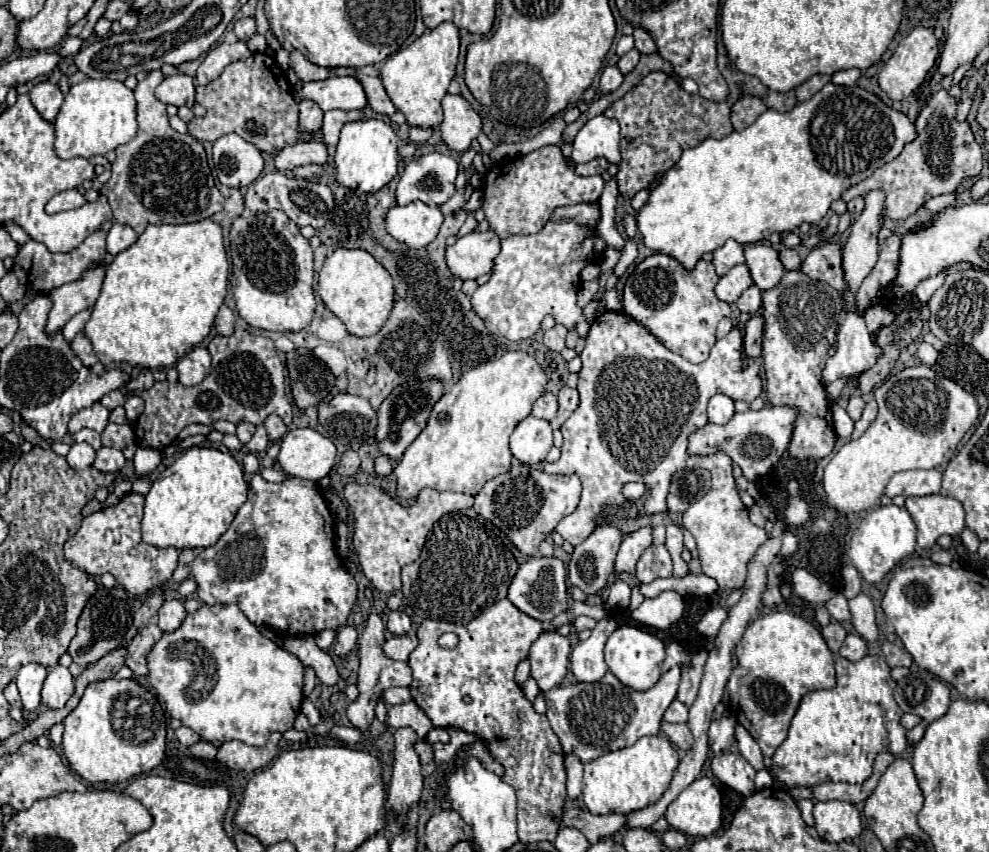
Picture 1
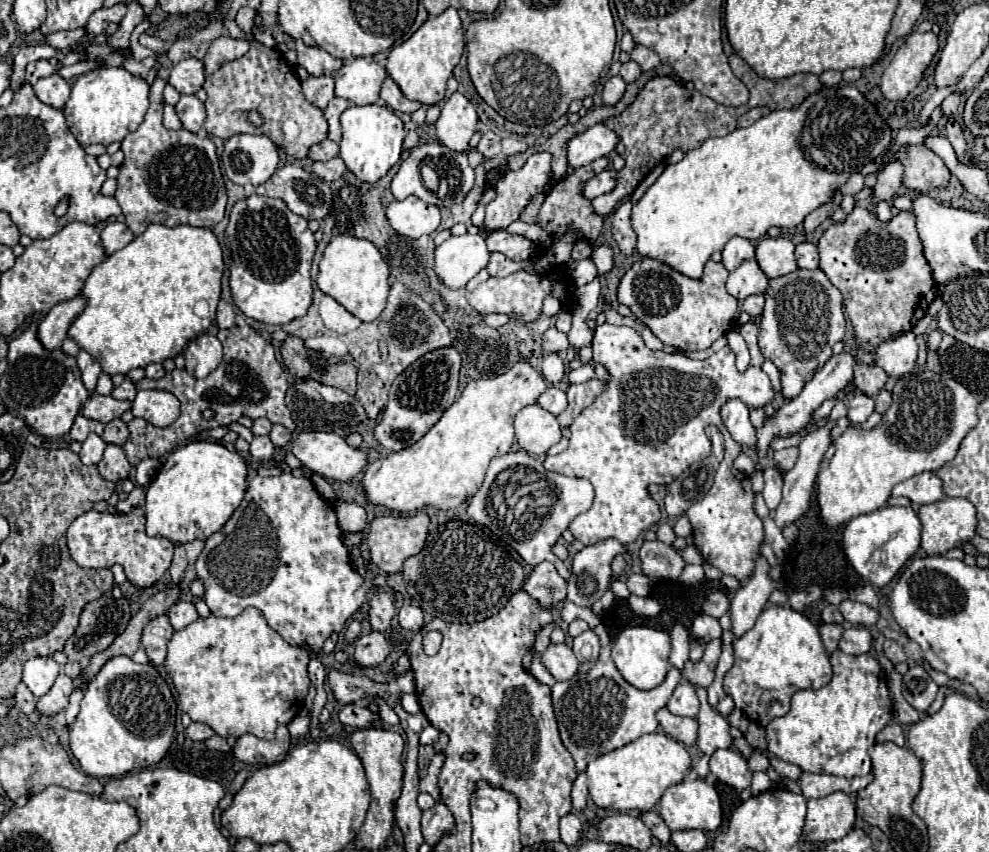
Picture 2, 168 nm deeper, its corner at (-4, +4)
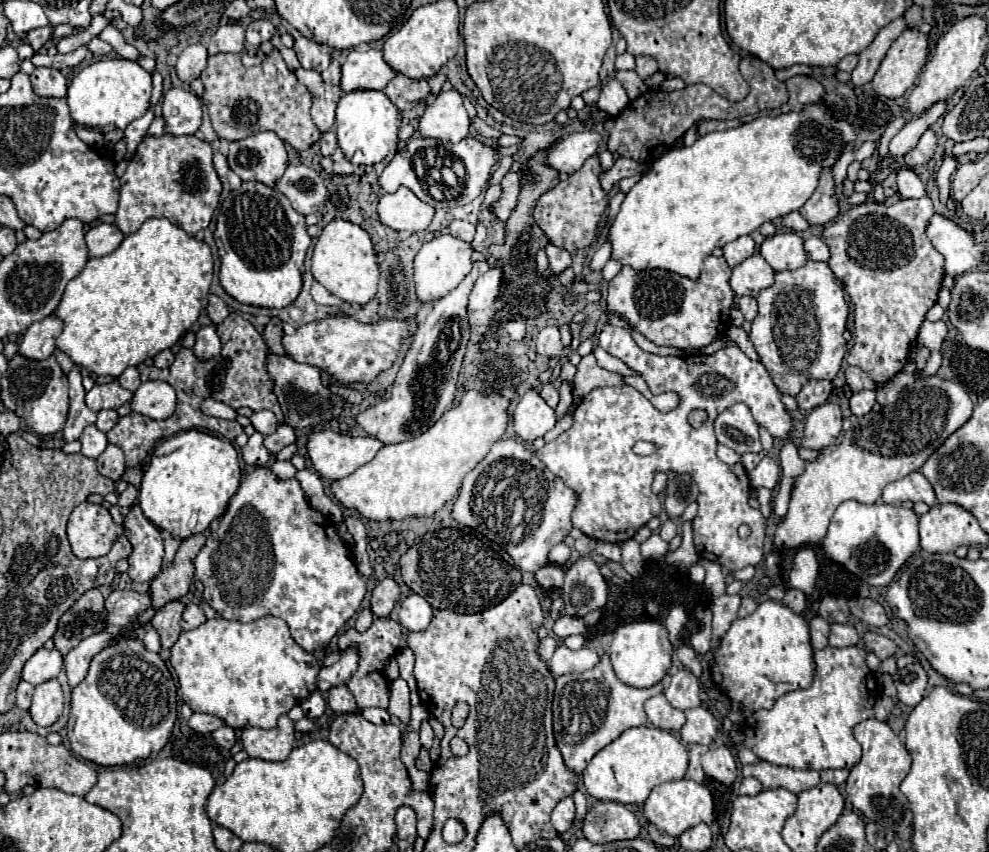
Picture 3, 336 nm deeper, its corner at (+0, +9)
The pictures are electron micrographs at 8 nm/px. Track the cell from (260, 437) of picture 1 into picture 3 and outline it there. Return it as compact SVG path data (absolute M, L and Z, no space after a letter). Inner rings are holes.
M254 432L248 440L248 444L242 448L242 458L250 466L266 466L270 462L270 452L264 446L264 436Z

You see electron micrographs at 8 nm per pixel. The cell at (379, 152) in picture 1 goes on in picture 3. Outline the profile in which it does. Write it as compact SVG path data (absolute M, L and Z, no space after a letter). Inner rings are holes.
M356 90L342 96L336 108L338 126L338 146L352 164L374 166L382 162L398 142L400 110L390 102L384 92L376 90Z

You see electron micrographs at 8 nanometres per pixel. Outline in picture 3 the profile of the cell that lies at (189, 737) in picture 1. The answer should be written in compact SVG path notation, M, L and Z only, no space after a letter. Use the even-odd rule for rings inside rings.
M192 714L192 718L188 720L188 726L200 734L206 734L206 732L214 732L222 726L224 722L216 716L208 716L208 714Z

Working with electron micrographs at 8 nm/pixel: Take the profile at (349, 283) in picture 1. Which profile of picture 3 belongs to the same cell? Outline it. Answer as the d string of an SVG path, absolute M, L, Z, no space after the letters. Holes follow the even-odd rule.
M346 220L328 222L314 246L312 274L316 282L320 282L326 290L330 290L340 300L358 306L368 304L376 296L376 286L380 278L376 252L368 232Z

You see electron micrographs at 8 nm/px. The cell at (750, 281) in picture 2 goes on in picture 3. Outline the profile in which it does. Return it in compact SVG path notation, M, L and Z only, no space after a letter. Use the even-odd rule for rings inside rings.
M754 254L732 268L730 286L736 296L758 296L762 288L768 288L774 282L774 270L760 256Z

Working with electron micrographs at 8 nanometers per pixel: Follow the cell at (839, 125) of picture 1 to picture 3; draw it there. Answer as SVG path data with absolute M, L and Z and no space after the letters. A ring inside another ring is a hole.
M816 102L816 104L806 104L800 112L788 112L788 114L780 114L780 116L764 116L764 118L756 118L748 124L742 124L738 128L732 128L732 130L724 130L724 132L710 132L706 136L700 136L692 146L688 148L672 148L668 150L664 156L660 156L654 164L652 164L652 172L646 174L624 198L622 206L620 206L620 212L614 220L614 224L610 226L608 230L608 238L612 242L612 258L620 260L622 264L628 264L632 266L634 270L644 270L644 268L664 268L664 270L670 270L670 272L676 272L680 276L686 276L690 280L696 280L702 272L702 262L706 256L710 256L710 252L716 248L716 246L724 246L732 240L736 240L738 236L744 236L744 234L752 234L756 228L760 228L764 222L768 220L776 220L776 218L782 218L794 210L800 210L808 198L812 196L812 192L816 190L818 186L818 178L822 176L822 170L824 168L832 168L842 150L846 146L852 146L854 140L856 140L856 130L852 128L852 124L848 122L848 108L842 108L842 110L836 110L832 104L826 104L826 102Z

